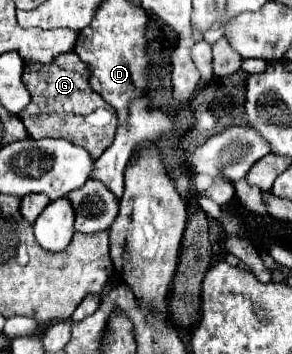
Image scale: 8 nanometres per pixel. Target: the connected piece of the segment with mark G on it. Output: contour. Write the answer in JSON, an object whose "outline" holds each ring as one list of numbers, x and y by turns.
{"outline":[[66,53,54,61,54,65,26,65,22,81,26,89,32,95,30,105,22,111,20,119,26,125,26,131,34,139,42,137,62,137,70,143,84,147,92,159,98,159,114,141,116,135,116,123,108,123,106,127,94,127,86,123,86,117,94,113,98,107,106,107,108,103,90,89,88,83,90,71,82,61,76,57,76,53]]}

